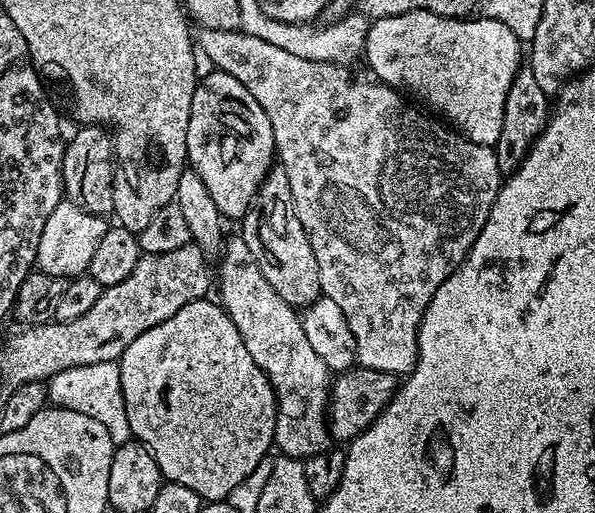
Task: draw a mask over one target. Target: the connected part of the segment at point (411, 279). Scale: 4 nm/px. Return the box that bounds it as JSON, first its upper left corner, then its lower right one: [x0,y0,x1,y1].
[198,29,502,375]

